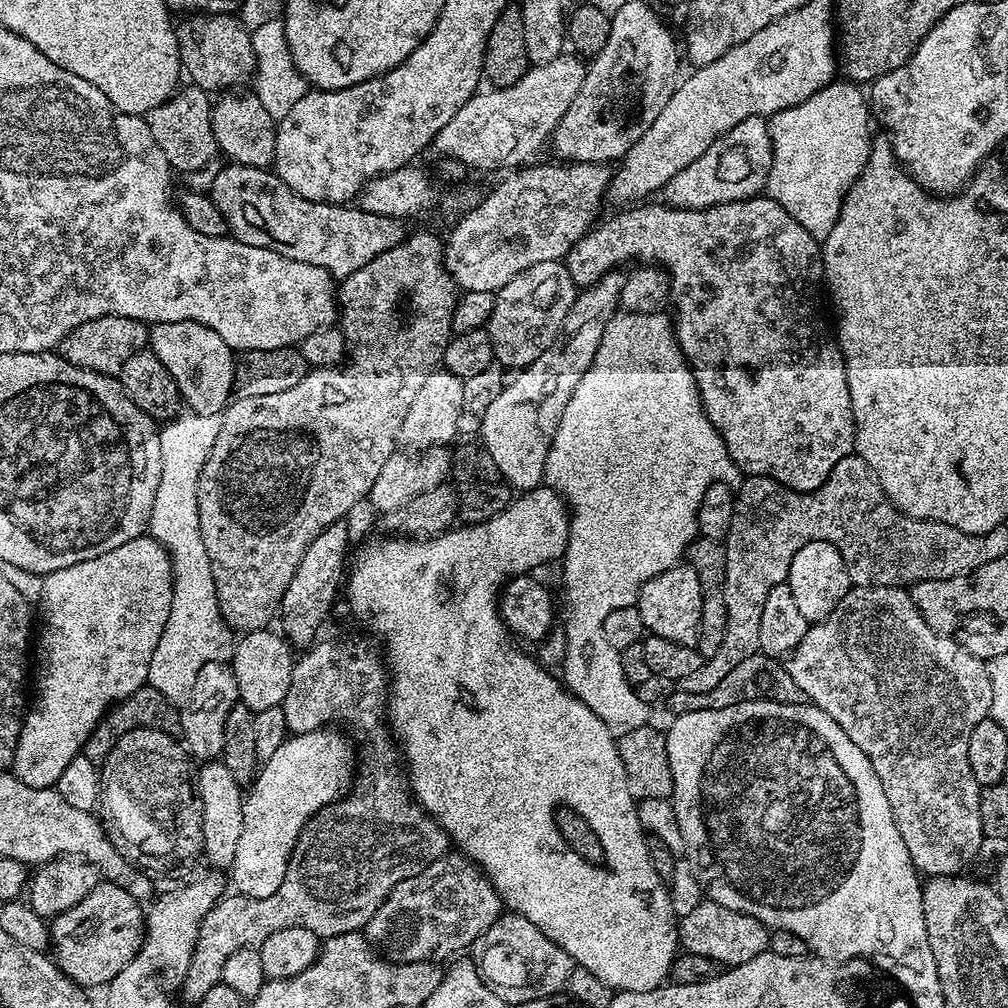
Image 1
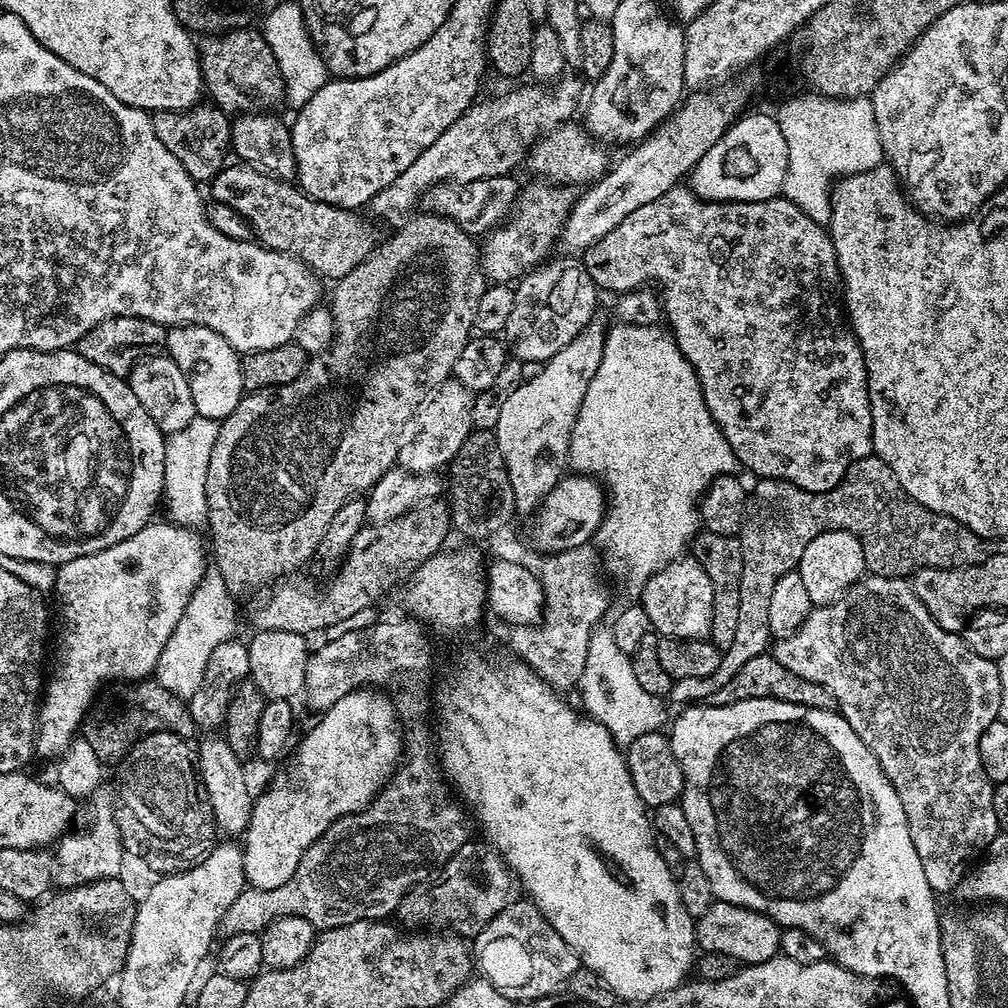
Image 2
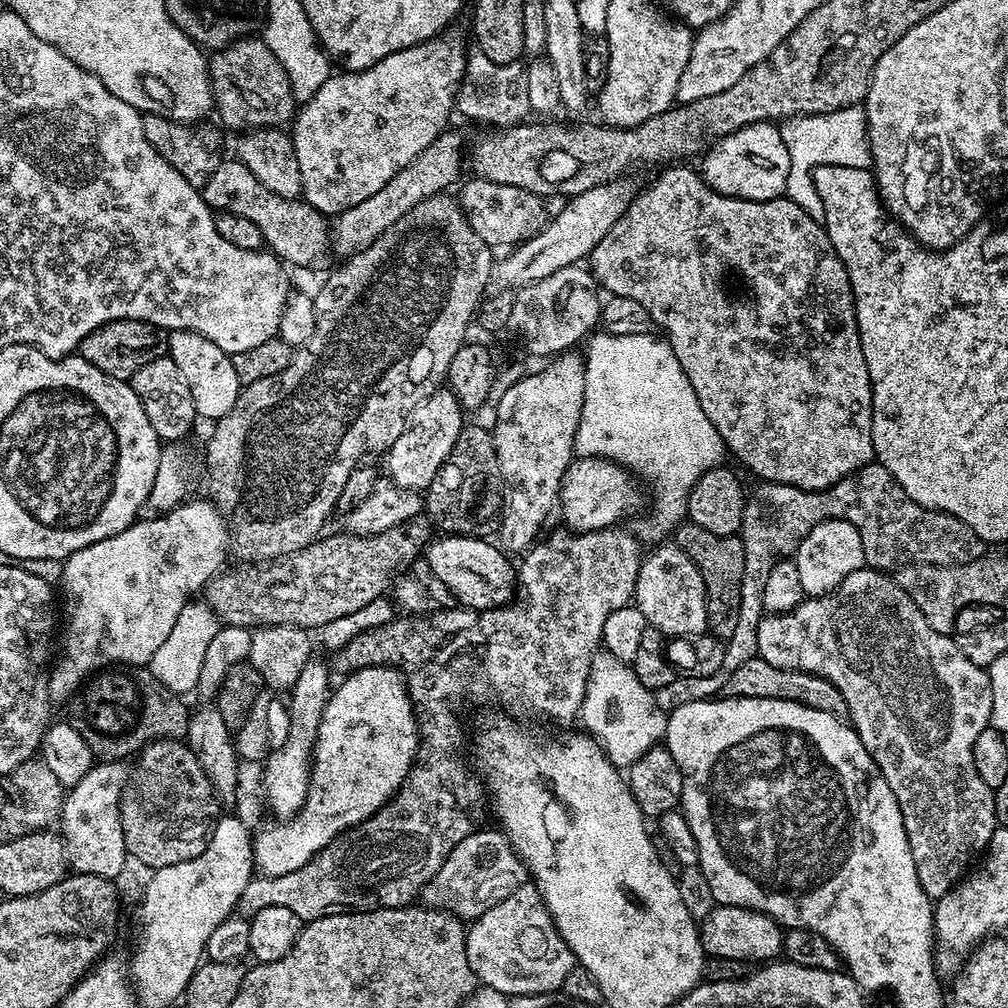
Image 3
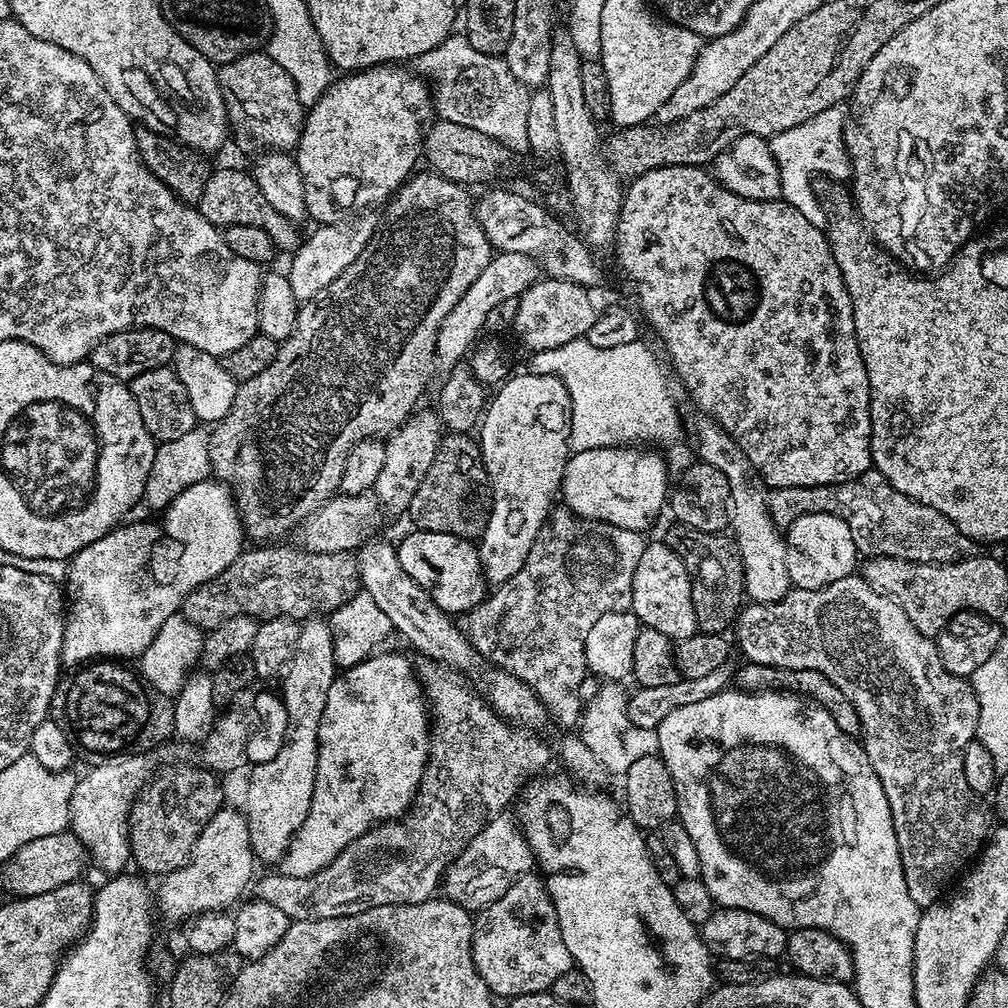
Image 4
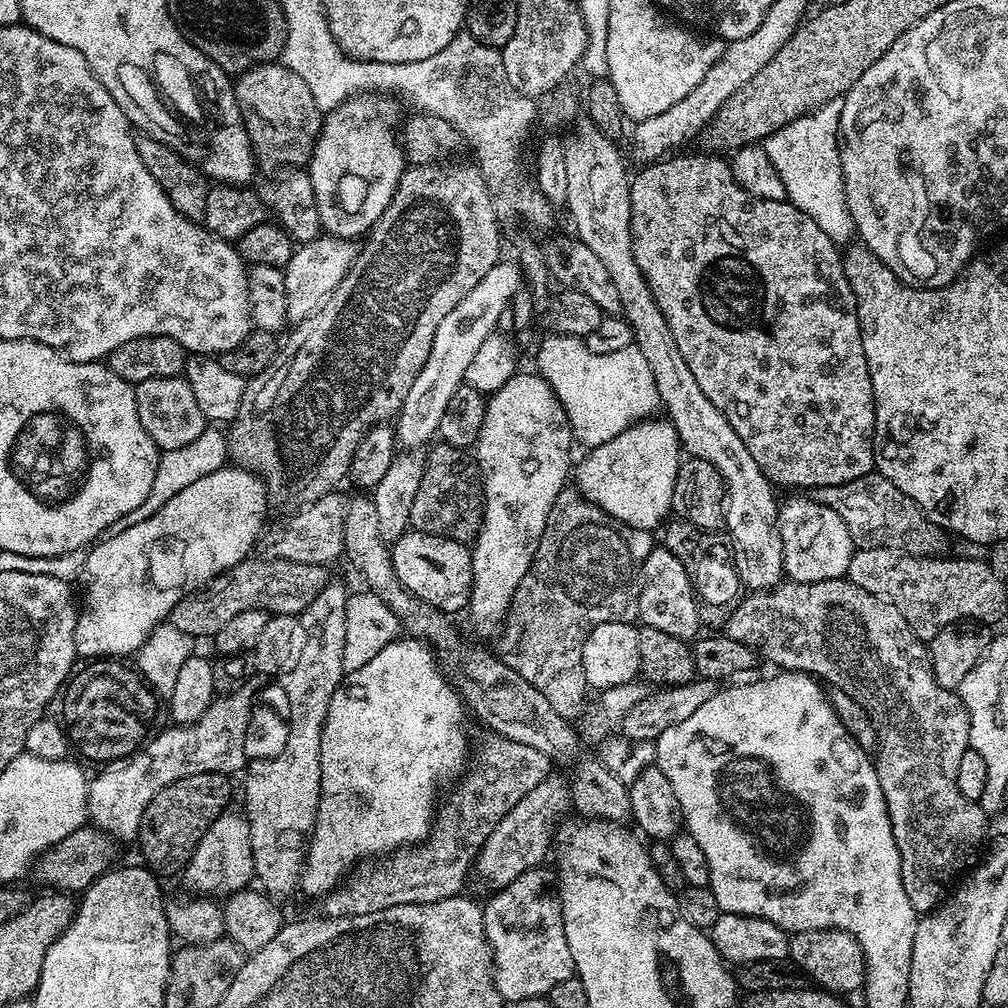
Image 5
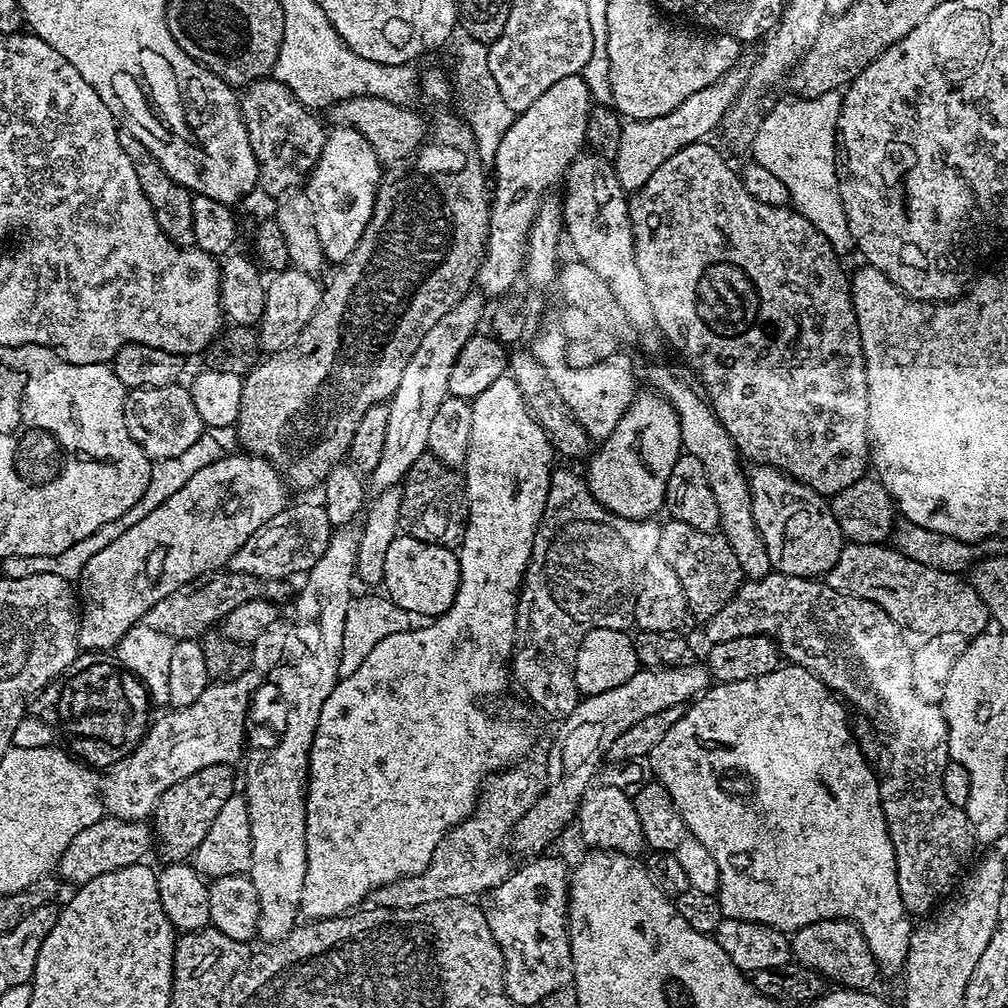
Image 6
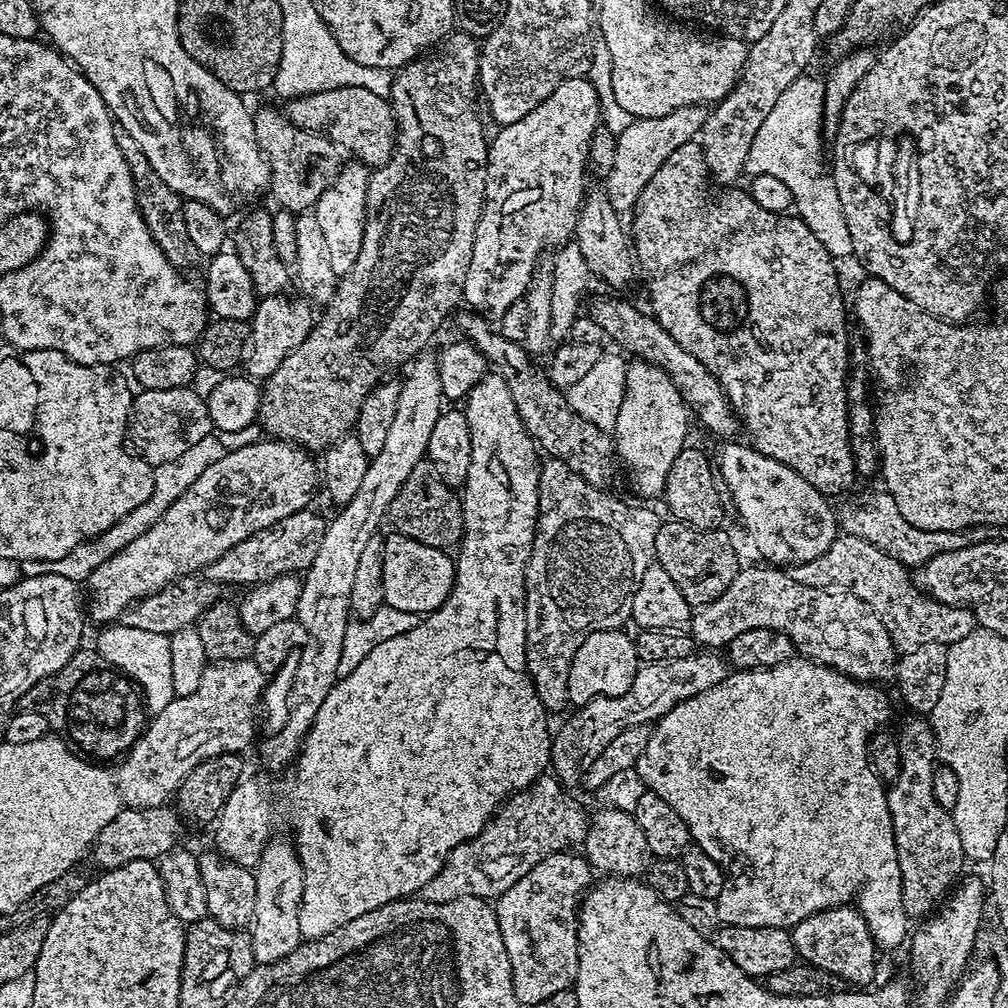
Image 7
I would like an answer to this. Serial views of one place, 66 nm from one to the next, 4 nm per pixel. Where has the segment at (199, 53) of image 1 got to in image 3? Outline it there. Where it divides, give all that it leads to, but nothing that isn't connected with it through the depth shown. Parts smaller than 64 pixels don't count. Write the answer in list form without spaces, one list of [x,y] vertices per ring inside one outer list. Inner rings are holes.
[[[241,38],[213,51],[208,60],[208,81],[212,83],[212,98],[218,112],[220,108],[222,115],[245,120],[248,126],[280,128],[293,119],[298,108],[282,62],[270,54],[260,38]]]

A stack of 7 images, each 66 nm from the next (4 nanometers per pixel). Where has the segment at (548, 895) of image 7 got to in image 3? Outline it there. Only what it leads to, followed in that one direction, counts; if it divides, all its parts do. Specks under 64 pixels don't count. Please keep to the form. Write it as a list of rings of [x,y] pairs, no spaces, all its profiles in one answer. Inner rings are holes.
[[[525,882],[519,884],[514,891],[498,906],[494,906],[479,917],[471,921],[467,929],[464,941],[466,942],[466,958],[472,967],[472,975],[483,987],[498,990],[509,998],[514,996],[537,996],[543,992],[552,994],[563,989],[566,974],[570,974],[572,968],[577,967],[576,956],[570,950],[570,946],[560,936],[556,923],[548,913],[548,907],[544,905],[544,899],[540,897],[535,883]]]

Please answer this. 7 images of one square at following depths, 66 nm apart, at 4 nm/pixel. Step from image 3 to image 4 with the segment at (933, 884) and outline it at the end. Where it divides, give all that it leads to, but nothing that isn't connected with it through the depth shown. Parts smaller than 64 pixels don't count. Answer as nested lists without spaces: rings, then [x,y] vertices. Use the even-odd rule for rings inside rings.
[[[860,574],[840,578],[837,582],[814,590],[789,589],[789,592],[781,600],[776,600],[773,604],[749,603],[741,611],[734,625],[735,632],[736,640],[740,643],[740,652],[744,655],[745,661],[762,666],[789,668],[795,672],[818,670],[818,674],[826,674],[826,678],[830,678],[830,682],[834,682],[834,686],[838,686],[838,690],[842,690],[842,694],[846,694],[846,698],[850,698],[850,702],[854,702],[854,710],[858,710],[858,718],[862,722],[864,753],[870,758],[870,766],[874,766],[874,774],[878,774],[878,782],[882,782],[882,790],[886,790],[886,802],[890,802],[890,814],[900,847],[906,890],[910,890],[910,898],[914,898],[918,907],[922,910],[929,908],[935,900],[945,895],[946,889],[957,879],[955,868],[959,864],[966,863],[968,859],[971,861],[983,849],[990,835],[990,823],[988,824],[987,818],[984,817],[983,810],[976,805],[977,797],[970,790],[970,786],[966,786],[966,774],[964,773],[964,751],[968,744],[976,740],[976,727],[978,726],[978,698],[971,683],[963,676],[953,676],[949,673],[946,666],[943,665],[937,641],[933,637],[923,636],[914,626],[914,622],[910,622],[910,618],[906,616],[902,606],[895,604],[889,596],[874,591]]]

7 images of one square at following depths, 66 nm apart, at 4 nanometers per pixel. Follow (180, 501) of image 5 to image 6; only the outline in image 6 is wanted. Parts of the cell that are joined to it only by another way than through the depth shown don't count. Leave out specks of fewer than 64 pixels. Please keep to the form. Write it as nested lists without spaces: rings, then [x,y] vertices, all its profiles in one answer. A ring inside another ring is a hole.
[[[239,454],[240,456],[221,455],[218,462],[210,462],[203,470],[198,470],[178,494],[166,498],[158,510],[150,510],[142,522],[130,526],[110,546],[105,546],[99,554],[94,554],[82,570],[78,581],[78,596],[82,601],[79,613],[80,642],[79,647],[115,649],[120,639],[143,621],[144,615],[156,602],[174,594],[182,586],[199,581],[209,574],[216,574],[227,565],[228,559],[276,512],[281,512],[290,503],[289,485],[277,472],[273,464],[260,456]]]

